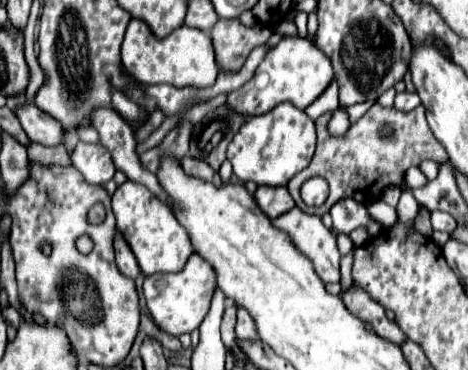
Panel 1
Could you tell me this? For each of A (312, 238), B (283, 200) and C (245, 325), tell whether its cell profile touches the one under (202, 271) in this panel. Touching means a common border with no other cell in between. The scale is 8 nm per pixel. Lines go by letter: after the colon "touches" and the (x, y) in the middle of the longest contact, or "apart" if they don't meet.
A: apart
B: apart
C: apart

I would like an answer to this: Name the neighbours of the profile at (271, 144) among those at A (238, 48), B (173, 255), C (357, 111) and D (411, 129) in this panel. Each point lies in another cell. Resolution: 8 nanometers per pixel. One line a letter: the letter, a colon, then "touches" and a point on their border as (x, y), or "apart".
A: apart
B: apart
C: apart
D: touches (312, 157)

